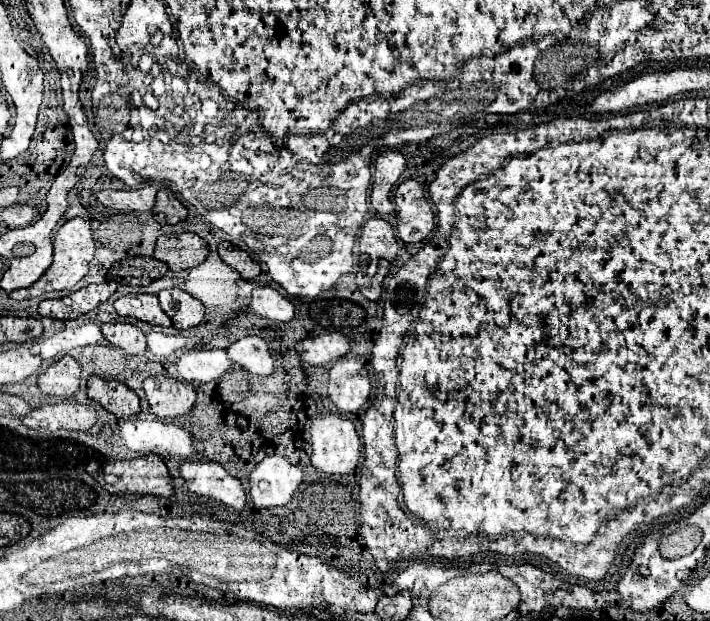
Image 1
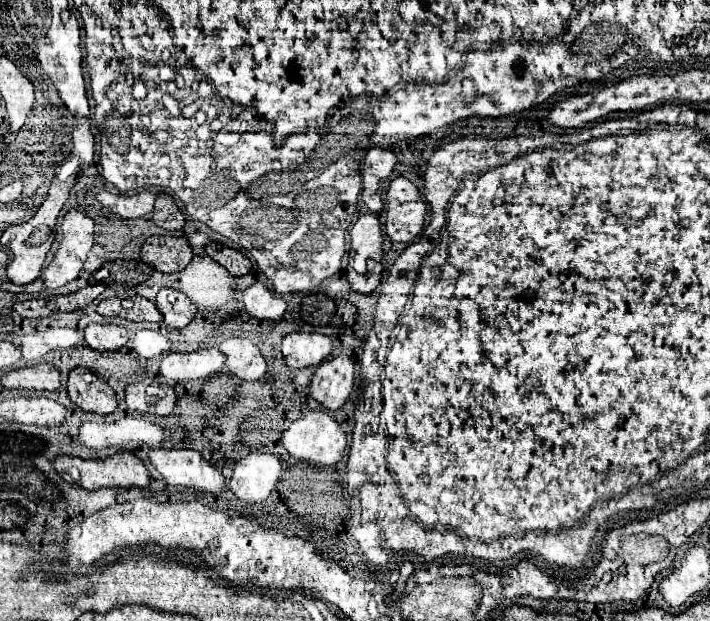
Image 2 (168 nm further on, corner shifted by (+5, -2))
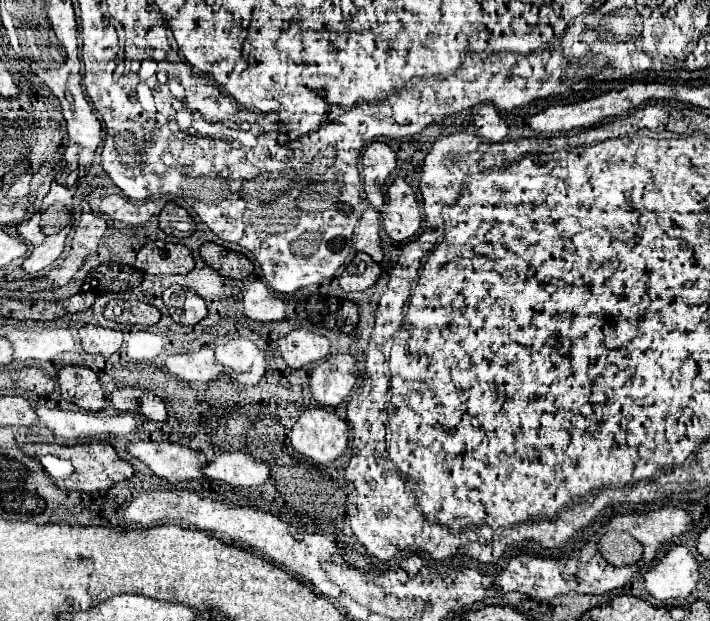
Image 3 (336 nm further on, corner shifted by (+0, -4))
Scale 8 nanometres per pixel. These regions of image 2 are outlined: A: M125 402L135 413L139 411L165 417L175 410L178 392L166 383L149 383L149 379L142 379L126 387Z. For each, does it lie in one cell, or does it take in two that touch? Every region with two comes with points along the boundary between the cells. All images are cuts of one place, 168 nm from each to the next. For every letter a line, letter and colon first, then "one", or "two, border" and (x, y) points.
A: one

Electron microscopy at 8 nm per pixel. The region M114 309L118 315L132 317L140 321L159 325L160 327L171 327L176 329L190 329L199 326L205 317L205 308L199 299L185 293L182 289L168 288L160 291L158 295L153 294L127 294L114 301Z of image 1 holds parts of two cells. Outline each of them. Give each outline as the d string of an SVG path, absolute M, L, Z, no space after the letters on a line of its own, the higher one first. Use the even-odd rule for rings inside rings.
M168 288L157 295L161 310L172 319L176 329L190 329L199 326L205 317L205 308L199 299L182 289Z
M127 294L114 301L114 309L119 316L132 317L150 325L172 325L172 319L161 310L157 295Z

